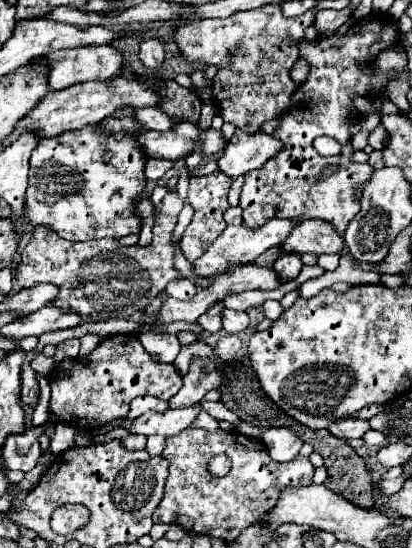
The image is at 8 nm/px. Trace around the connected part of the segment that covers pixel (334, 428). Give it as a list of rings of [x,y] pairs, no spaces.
[[[348,418],[348,420],[334,422],[328,430],[338,438],[362,438],[370,428],[368,428],[368,420]]]

